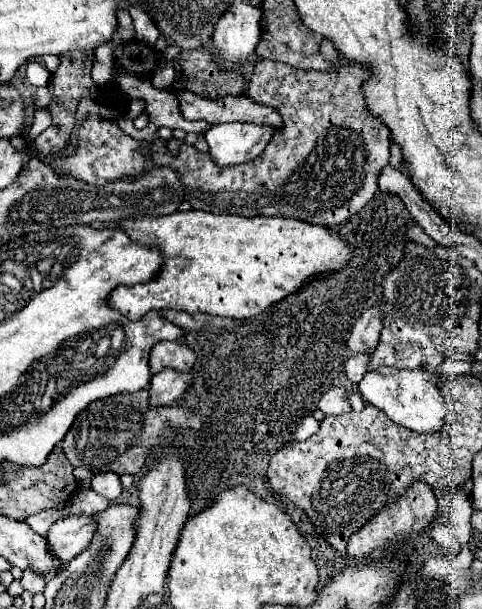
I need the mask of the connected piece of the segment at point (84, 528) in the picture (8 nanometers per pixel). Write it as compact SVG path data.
M67 516L57 520L47 534L49 552L55 560L67 564L71 558L75 558L79 552L87 548L87 542L91 542L91 534L95 530L91 516Z

